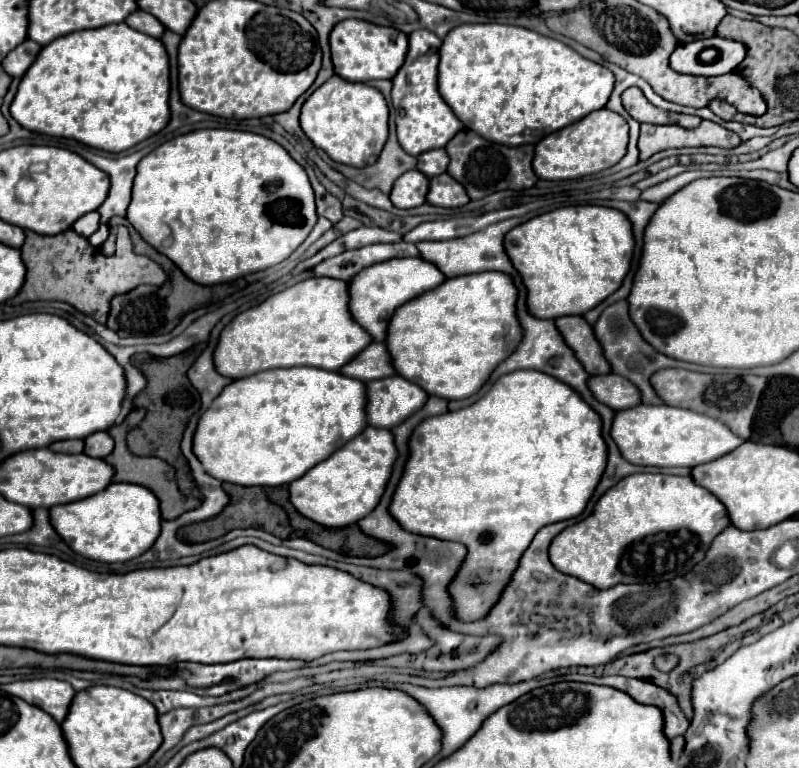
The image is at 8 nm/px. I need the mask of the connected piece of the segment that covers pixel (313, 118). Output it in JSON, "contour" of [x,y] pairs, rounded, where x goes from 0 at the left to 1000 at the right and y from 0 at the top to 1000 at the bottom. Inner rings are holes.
{"contour":[[[414,99],[404,112],[399,112],[379,135],[377,141],[377,169],[382,172],[382,177],[402,195],[409,198],[409,203],[419,211],[427,214],[439,214],[444,219],[454,219],[459,214],[467,214],[477,195],[479,188],[484,182],[484,156],[487,156],[487,141],[484,133],[479,128],[479,122],[462,112],[462,109],[444,109],[444,107],[434,107],[427,99]]]}

